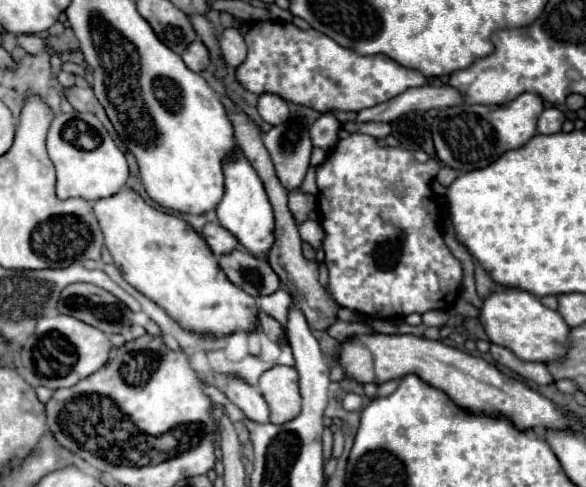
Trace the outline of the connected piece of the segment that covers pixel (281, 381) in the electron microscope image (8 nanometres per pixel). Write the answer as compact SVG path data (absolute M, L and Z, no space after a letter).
M273 366L259 378L259 392L269 404L271 424L285 424L301 412L299 376L295 368Z

